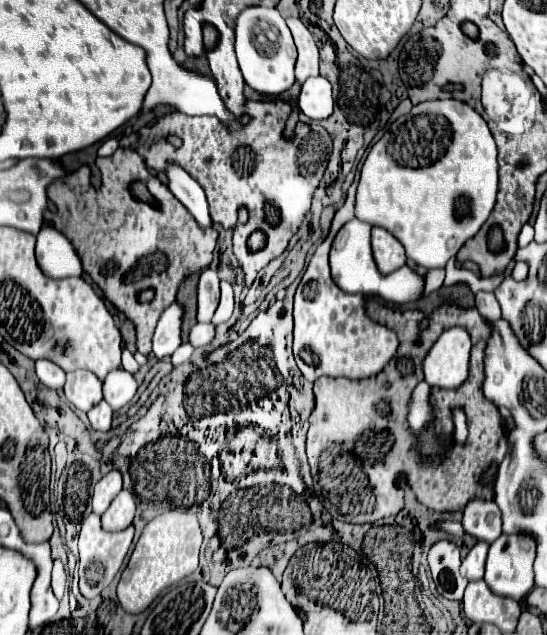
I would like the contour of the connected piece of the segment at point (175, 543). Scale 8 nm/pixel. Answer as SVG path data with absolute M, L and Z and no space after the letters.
M168 511L154 517L142 531L118 583L118 599L126 613L142 613L166 587L192 575L198 567L202 531L196 515Z

